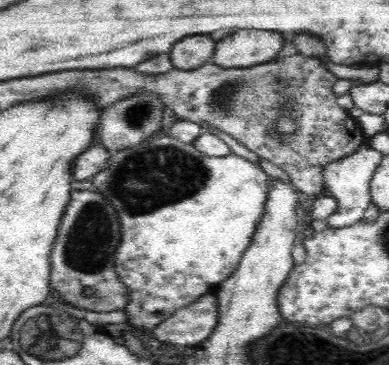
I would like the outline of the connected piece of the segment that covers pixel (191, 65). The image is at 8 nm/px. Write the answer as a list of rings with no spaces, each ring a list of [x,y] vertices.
[[[190,35],[180,39],[169,52],[174,68],[193,70],[209,62],[216,42],[210,35]]]

